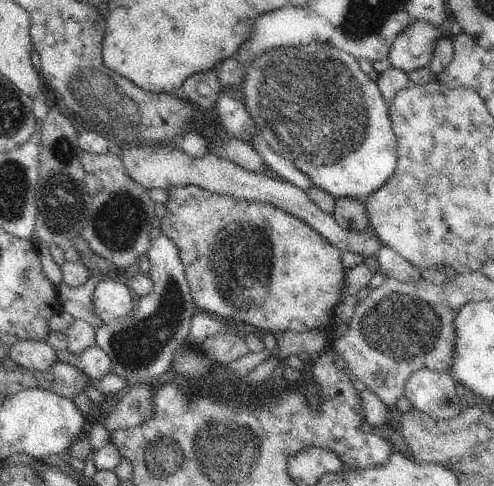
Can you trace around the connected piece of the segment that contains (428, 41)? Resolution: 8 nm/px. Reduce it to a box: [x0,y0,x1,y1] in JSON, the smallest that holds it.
[387,19,452,74]

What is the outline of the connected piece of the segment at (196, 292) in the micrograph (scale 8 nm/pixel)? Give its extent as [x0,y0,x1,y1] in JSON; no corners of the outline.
[159,185,344,337]

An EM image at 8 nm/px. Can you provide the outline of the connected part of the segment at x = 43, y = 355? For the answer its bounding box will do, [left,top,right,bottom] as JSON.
[9,341,57,371]

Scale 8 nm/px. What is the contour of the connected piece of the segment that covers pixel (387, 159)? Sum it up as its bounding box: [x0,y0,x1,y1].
[241,44,397,201]

